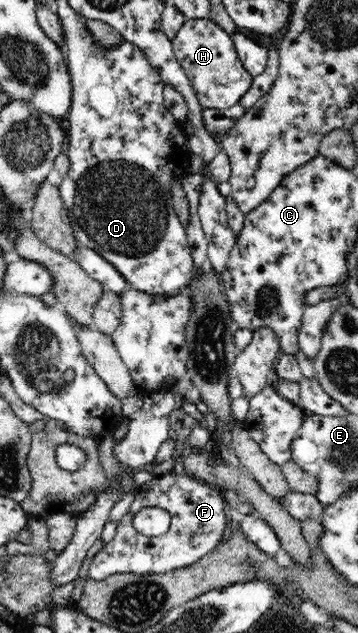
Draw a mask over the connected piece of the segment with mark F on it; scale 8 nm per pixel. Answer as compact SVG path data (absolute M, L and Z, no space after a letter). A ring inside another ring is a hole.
M179 469L154 476L136 491L126 515L117 522L115 537L93 557L89 564L91 579L105 579L113 573L136 575L163 574L195 564L220 546L223 530L227 530L227 504L218 487L189 476ZM145 507L159 507L171 515L171 526L162 536L145 536L137 532L132 518Z

